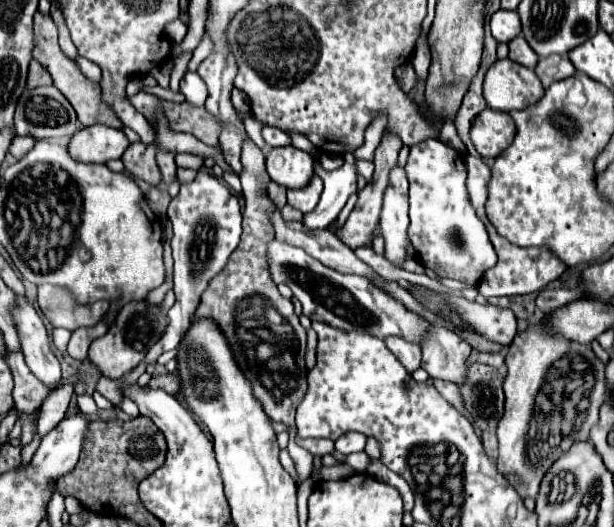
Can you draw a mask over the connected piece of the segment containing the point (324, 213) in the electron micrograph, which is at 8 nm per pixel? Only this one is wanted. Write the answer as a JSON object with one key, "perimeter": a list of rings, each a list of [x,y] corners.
{"perimeter":[[[314,148],[314,173],[322,178],[324,192],[320,198],[320,204],[314,212],[304,216],[304,224],[308,228],[328,228],[330,222],[334,222],[344,208],[350,194],[356,192],[356,158],[352,154],[344,154],[344,164],[338,170],[326,172],[318,161],[319,151]]]}

